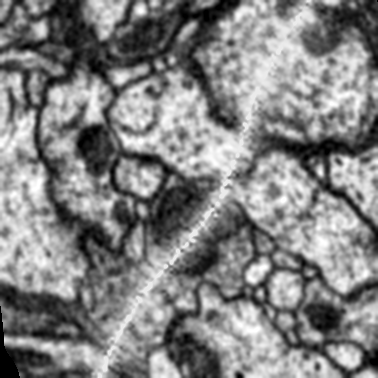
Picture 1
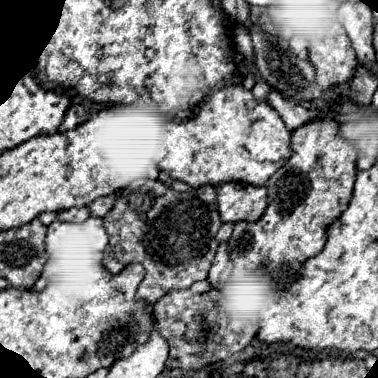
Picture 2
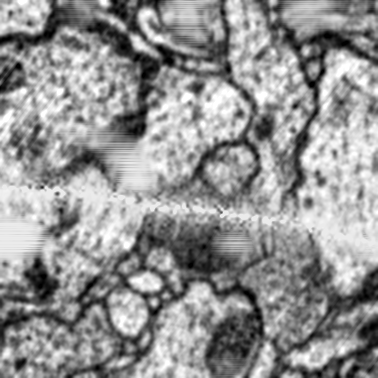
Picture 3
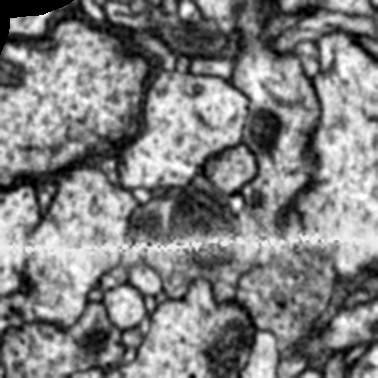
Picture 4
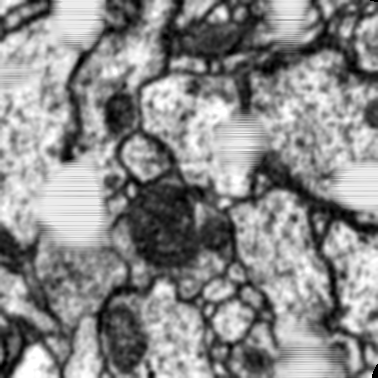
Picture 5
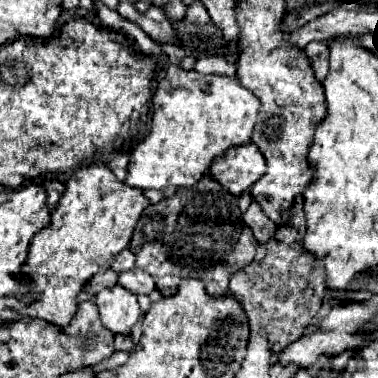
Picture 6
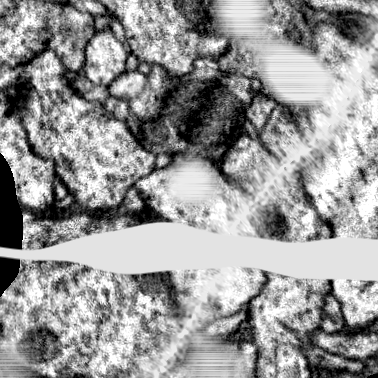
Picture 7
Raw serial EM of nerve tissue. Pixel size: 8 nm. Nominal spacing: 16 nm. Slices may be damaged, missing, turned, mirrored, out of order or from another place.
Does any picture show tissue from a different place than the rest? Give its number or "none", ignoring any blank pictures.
none

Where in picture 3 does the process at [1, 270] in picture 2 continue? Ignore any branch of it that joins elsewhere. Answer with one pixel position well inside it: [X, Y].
[39, 354]

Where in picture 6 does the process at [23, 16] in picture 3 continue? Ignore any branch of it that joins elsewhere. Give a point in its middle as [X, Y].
[28, 4]

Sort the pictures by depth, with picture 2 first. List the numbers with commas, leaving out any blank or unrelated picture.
2, 1, 4, 5, 6, 7, 3

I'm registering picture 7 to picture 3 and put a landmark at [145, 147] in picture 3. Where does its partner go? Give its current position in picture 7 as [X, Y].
[170, 207]

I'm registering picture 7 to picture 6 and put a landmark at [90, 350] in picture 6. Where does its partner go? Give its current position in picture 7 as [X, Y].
[70, 20]

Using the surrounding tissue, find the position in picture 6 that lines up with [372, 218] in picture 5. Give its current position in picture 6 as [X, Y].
[3, 177]

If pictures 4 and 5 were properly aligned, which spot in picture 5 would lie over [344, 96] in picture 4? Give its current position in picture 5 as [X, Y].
[49, 63]

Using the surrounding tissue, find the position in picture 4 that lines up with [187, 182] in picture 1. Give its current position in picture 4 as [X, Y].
[185, 187]

